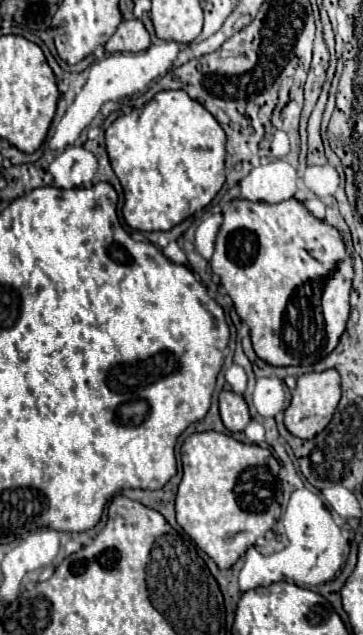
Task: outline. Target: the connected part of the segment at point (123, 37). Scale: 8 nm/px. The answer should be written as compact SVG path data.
M124 19L118 25L116 33L104 45L104 49L108 53L114 53L114 51L138 53L148 47L150 47L150 35L148 35L146 27L142 25L142 21L138 21L138 19L130 19L130 21Z

